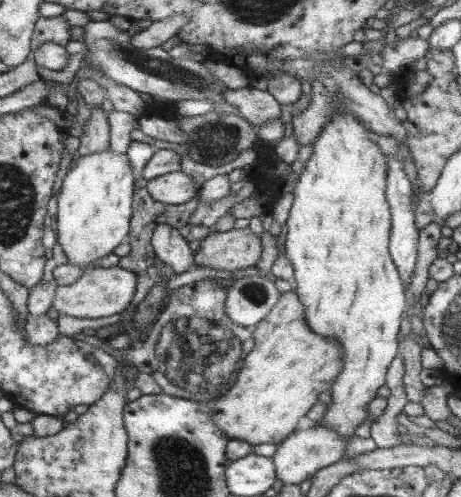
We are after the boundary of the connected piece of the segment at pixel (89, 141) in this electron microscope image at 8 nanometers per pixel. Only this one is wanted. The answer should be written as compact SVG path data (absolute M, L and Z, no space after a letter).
M102 106L91 111L90 119L85 121L83 133L78 147L78 157L100 153L109 148L109 119Z

